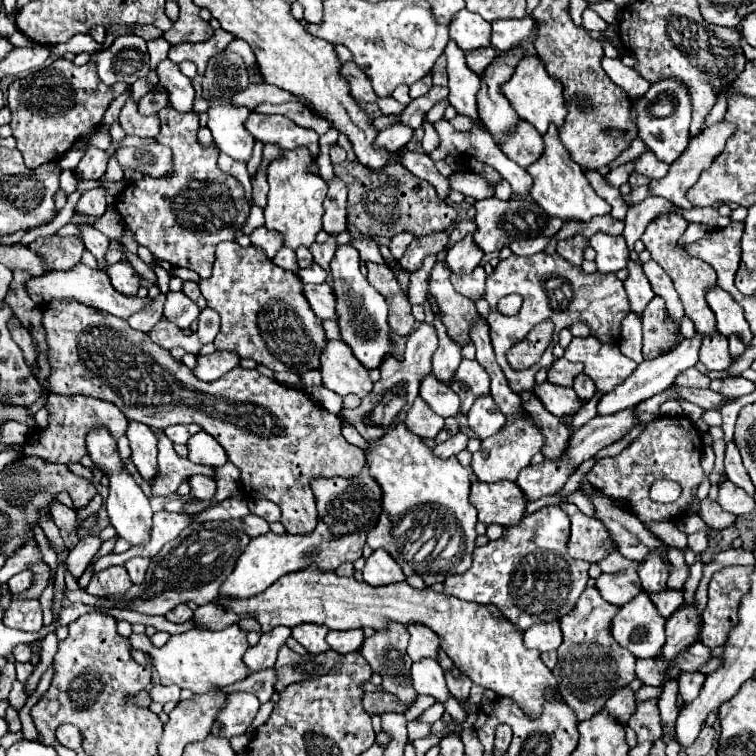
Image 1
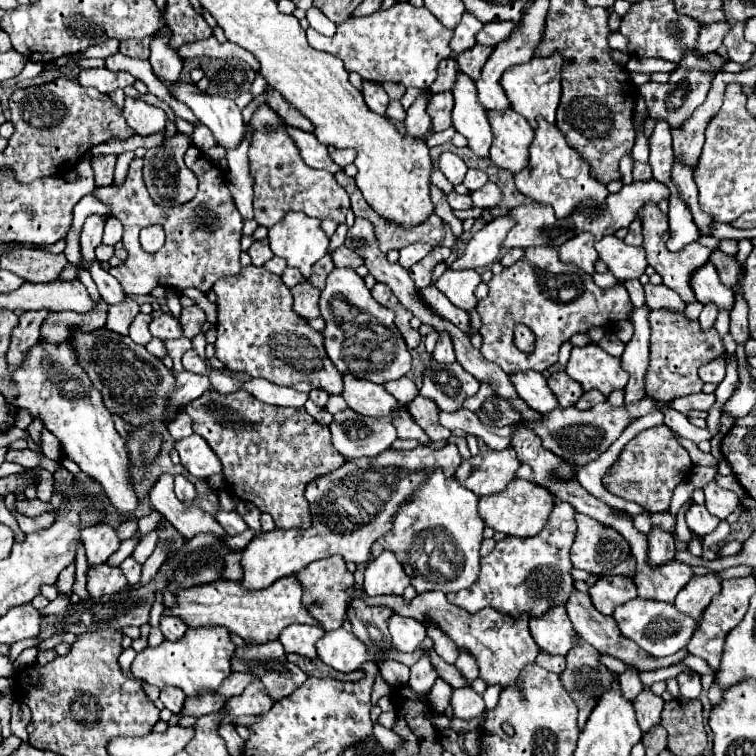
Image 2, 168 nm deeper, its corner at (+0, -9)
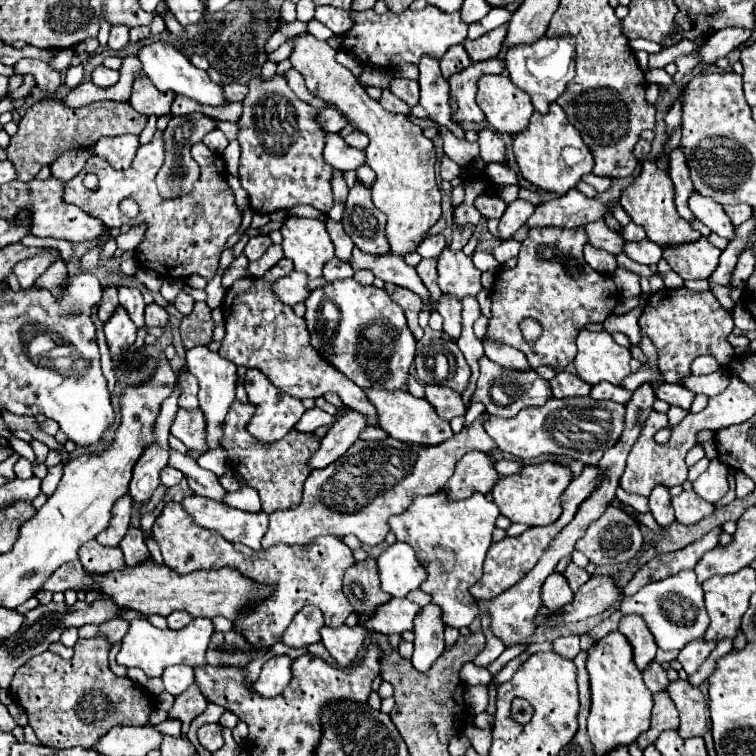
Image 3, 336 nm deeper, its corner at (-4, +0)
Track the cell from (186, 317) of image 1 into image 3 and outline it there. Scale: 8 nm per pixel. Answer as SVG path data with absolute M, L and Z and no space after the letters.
M153 302L153 304L145 306L145 322L147 322L147 326L161 326L163 328L169 324L169 314L163 306Z

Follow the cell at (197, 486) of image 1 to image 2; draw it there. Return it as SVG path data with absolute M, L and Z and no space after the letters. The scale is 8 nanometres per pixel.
M175 475L175 495L177 495L179 501L183 501L183 503L189 505L191 501L195 501L197 489L195 489L195 485L193 485L189 479L185 479L183 475Z

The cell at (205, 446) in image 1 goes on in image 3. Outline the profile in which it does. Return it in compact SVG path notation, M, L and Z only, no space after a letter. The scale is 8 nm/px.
M177 410L171 424L171 434L191 450L205 448L205 420L201 410Z

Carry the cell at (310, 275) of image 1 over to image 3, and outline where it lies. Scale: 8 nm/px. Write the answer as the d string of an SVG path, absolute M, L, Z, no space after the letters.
M339 258L329 260L323 268L323 278L329 282L341 280L341 278L351 278L351 276L353 276L353 268L347 262L341 262Z

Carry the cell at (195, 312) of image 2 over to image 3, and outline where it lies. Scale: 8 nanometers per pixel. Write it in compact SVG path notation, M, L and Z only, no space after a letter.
M195 302L193 312L183 316L181 338L183 338L185 350L193 346L207 346L213 340L211 308L205 302Z

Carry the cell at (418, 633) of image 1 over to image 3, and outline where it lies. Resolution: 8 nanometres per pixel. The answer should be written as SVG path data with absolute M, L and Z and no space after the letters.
M391 598L389 602L381 604L377 610L373 610L373 614L357 614L359 618L359 626L365 626L373 632L381 632L381 634L403 634L405 630L413 630L413 618L419 612L419 606L407 598Z

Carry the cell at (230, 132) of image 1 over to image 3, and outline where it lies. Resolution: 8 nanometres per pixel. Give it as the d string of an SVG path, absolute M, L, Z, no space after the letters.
M151 40L147 44L143 44L137 52L137 58L143 66L143 72L149 76L149 80L161 90L161 92L167 92L167 90L173 90L175 94L183 94L183 96L189 96L193 98L195 102L199 104L209 104L209 106L221 106L225 104L227 100L223 98L223 92L221 92L221 86L211 82L207 72L205 70L199 70L195 68L189 58L185 58L171 42L167 40Z

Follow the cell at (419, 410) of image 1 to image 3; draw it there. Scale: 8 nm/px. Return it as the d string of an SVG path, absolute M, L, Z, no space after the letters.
M425 386L425 400L429 404L433 404L437 414L445 420L451 420L455 416L465 414L461 394L455 392L455 390L449 390L445 386Z

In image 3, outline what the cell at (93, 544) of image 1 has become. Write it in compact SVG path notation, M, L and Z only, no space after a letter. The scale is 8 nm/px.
M125 494L123 498L119 498L113 506L113 516L111 522L107 526L107 530L103 530L101 534L97 534L97 542L103 546L119 546L121 538L125 536L129 522L131 522L131 496Z

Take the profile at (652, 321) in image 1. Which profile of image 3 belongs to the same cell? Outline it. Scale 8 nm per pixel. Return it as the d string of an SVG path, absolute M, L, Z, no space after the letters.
M663 288L659 292L653 292L647 298L639 326L641 332L655 344L659 354L657 366L665 376L665 382L669 384L679 384L685 376L689 376L691 362L701 354L713 354L721 366L727 366L733 358L733 348L727 342L727 336L731 334L735 324L731 312L717 302L711 290L693 292L689 288Z

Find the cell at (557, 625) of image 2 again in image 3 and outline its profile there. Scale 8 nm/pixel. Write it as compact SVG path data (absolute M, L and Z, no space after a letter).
M555 572L545 580L541 598L543 598L543 606L557 614L563 610L565 604L569 604L573 600L573 592L569 588L569 582L565 582L565 576Z

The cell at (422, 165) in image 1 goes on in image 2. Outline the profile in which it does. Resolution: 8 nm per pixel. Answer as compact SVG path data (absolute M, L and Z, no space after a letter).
M451 191L451 193L445 193L445 197L453 209L471 209L473 207L471 197L467 197L467 195L459 195L459 193Z

